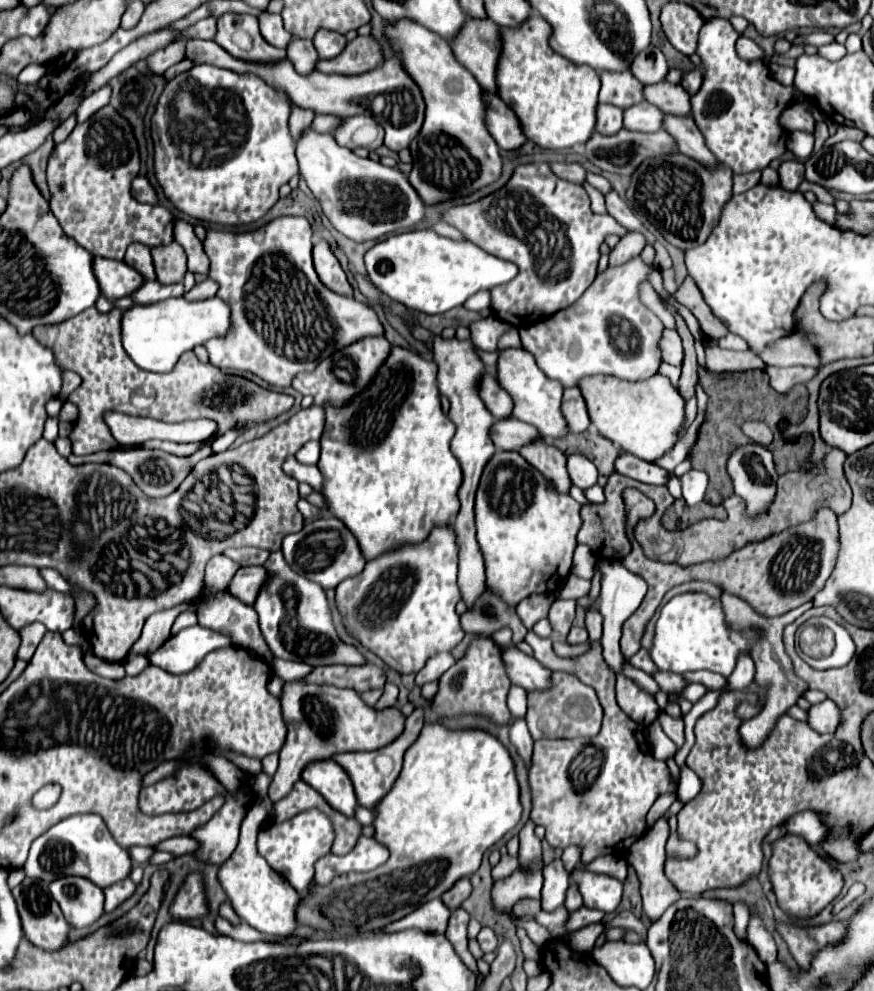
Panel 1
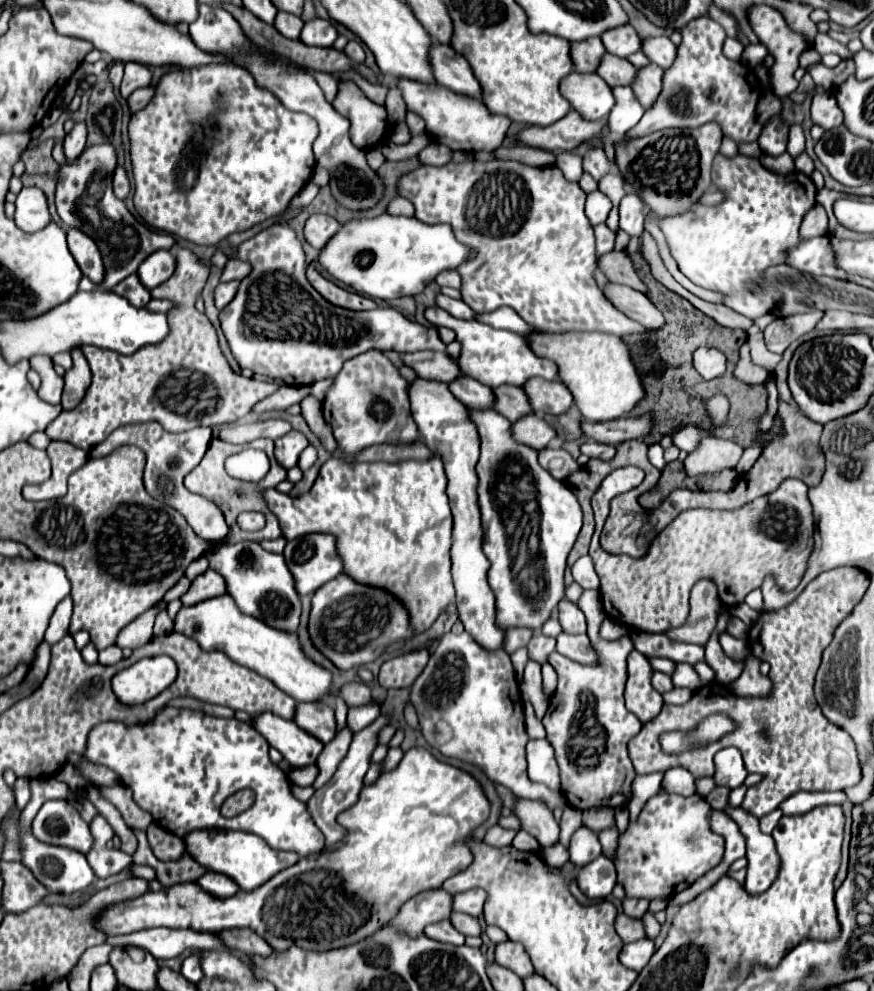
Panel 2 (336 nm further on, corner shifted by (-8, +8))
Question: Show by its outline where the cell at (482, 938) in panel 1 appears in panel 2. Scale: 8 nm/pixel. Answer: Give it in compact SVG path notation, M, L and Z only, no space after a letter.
M454 912L454 916L450 916L450 922L454 924L454 928L458 932L462 932L464 936L480 936L482 934L482 926L480 920L470 916L470 914L462 914L462 912Z

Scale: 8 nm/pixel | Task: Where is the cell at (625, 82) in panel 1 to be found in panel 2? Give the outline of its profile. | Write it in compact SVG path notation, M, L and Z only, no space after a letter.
M594 38L594 40L584 40L580 44L572 44L570 54L574 60L574 72L592 74L598 70L602 56L606 54L606 48L600 38Z

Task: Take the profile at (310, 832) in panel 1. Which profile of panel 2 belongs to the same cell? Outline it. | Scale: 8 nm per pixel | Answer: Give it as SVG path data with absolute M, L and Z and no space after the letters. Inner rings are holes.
M166 706L160 716L156 716L154 724L146 724L146 728L126 728L118 722L106 722L96 726L88 738L88 750L84 756L90 762L104 764L120 774L122 784L132 788L134 802L154 816L154 822L178 838L188 836L194 830L220 828L220 830L242 830L252 832L268 842L268 846L276 850L296 852L300 858L324 850L324 836L316 828L314 820L304 802L300 802L292 790L288 776L270 762L268 758L268 742L262 738L252 726L240 722L236 718L214 718L194 710L170 708ZM242 788L252 788L256 794L256 804L252 804L246 812L234 818L224 818L220 808L225 799Z

